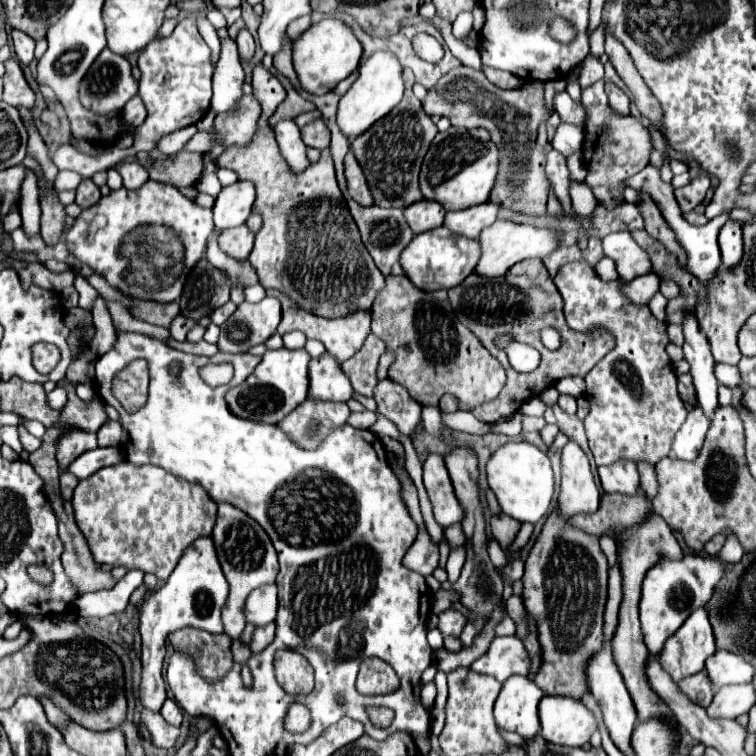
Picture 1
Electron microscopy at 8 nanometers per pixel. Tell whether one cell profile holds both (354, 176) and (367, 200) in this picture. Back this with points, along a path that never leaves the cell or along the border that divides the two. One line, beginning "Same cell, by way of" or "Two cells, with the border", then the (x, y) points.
Same cell, by way of (363, 188)

